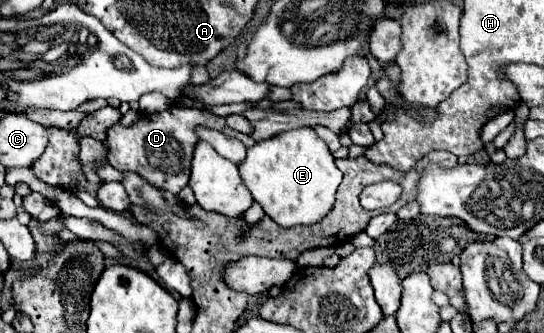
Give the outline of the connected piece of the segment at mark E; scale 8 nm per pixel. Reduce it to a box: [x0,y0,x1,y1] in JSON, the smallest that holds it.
[239,127,343,227]

